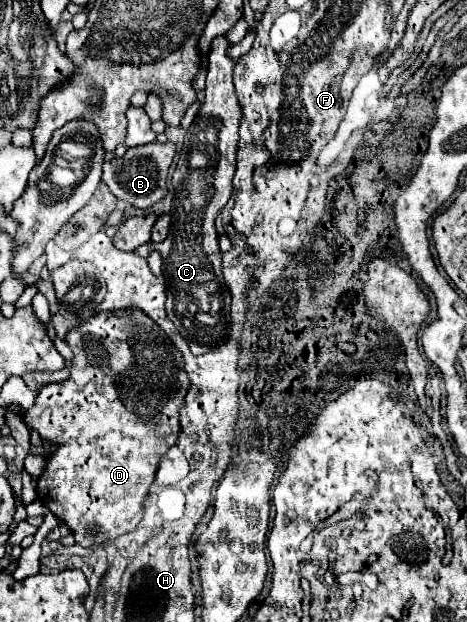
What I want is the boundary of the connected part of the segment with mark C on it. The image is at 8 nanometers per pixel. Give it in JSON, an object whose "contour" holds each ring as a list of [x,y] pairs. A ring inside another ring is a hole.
{"contour":[[[217,37],[211,43],[209,51],[209,73],[205,83],[205,103],[201,105],[195,121],[187,129],[185,135],[185,147],[181,153],[181,159],[177,161],[175,173],[173,173],[173,187],[175,187],[175,199],[171,209],[171,227],[165,241],[153,245],[161,257],[163,257],[163,277],[167,283],[167,315],[181,333],[181,337],[187,341],[193,355],[203,355],[213,351],[217,345],[223,345],[231,333],[229,325],[229,313],[231,313],[231,291],[225,285],[223,271],[221,271],[221,251],[217,241],[217,229],[215,229],[215,217],[225,207],[225,203],[231,197],[233,191],[233,175],[235,175],[235,153],[237,153],[237,129],[241,121],[241,107],[235,97],[233,87],[233,67],[235,63],[227,57],[229,43],[225,37]],[[189,159],[209,159],[207,167],[191,167]]]}

